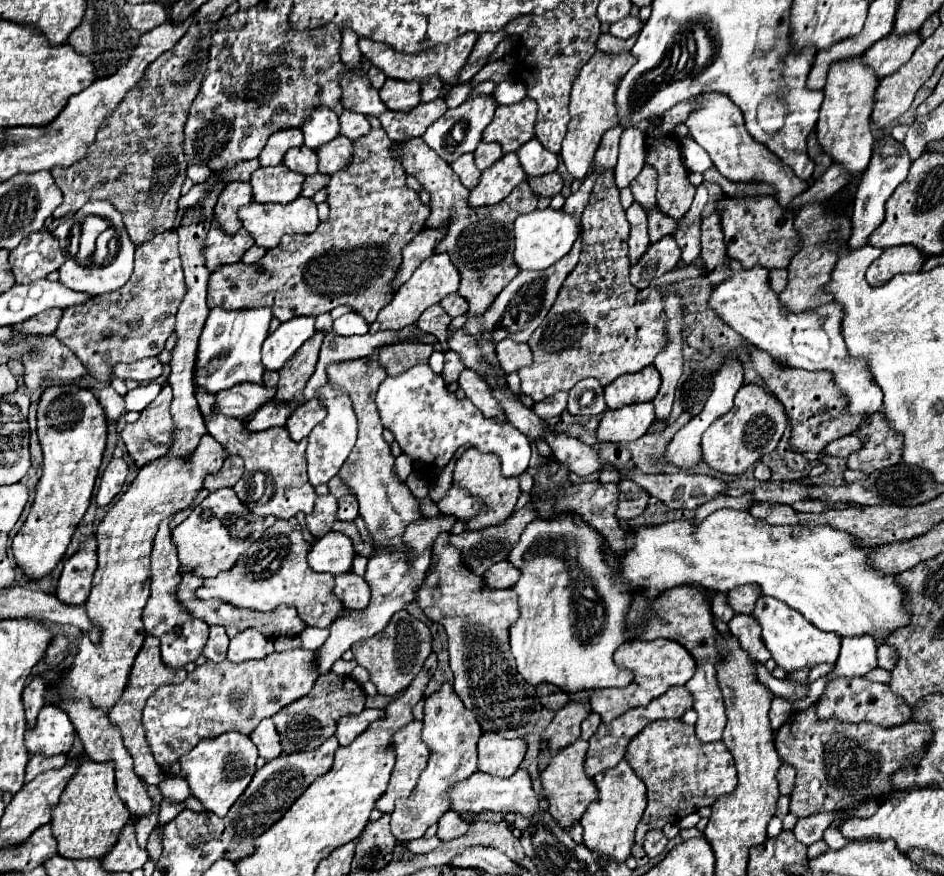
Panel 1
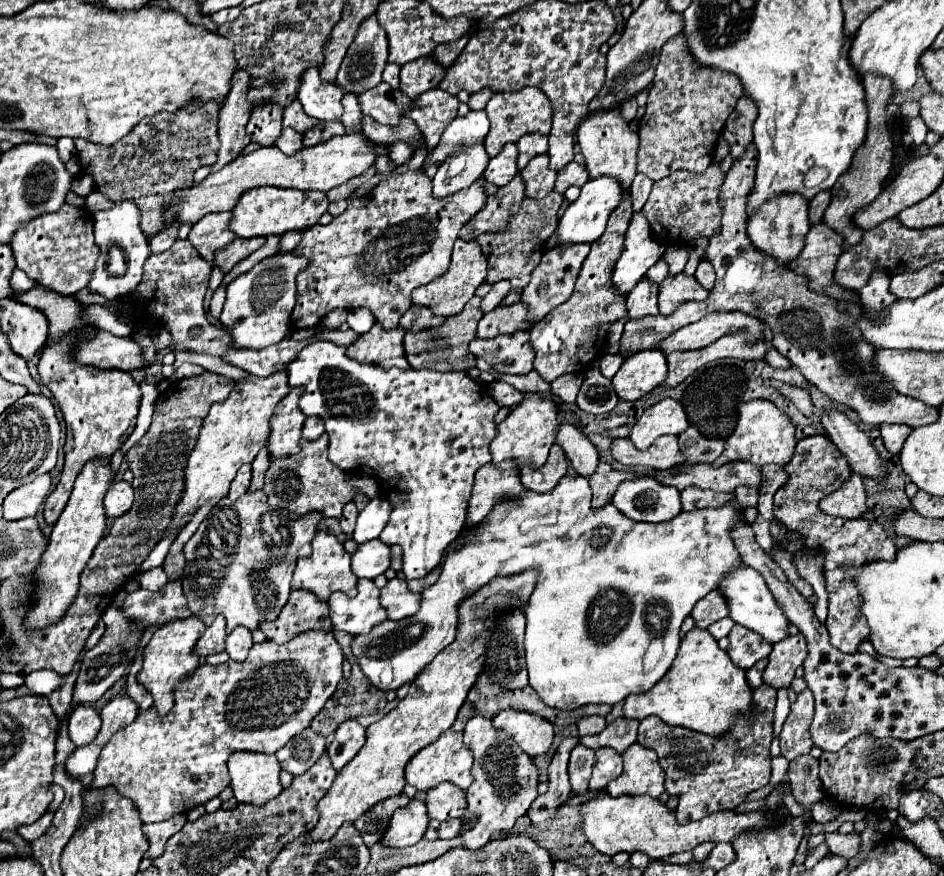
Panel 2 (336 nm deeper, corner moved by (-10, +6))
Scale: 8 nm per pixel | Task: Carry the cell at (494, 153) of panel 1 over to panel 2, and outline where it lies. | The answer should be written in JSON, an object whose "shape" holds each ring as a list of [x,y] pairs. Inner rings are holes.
{"shape":[[[524,135],[520,141],[518,141],[518,149],[520,149],[520,155],[518,155],[518,167],[524,169],[528,165],[528,161],[536,155],[542,155],[542,153],[548,153],[548,137],[546,135]]]}

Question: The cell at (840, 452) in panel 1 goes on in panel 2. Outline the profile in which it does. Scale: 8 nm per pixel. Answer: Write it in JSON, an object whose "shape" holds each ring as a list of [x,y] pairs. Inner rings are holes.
{"shape":[[[880,425],[880,431],[882,431],[882,439],[884,439],[886,449],[890,453],[898,455],[904,441],[912,433],[912,427],[908,427],[908,425]]]}

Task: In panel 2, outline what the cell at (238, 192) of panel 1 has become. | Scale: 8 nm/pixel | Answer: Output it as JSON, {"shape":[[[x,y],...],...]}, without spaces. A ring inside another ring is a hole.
{"shape":[[[210,213],[204,219],[200,219],[188,235],[190,245],[200,253],[202,259],[206,259],[208,263],[212,263],[214,259],[214,251],[228,245],[236,235],[228,229],[228,221],[230,221],[232,213]]]}

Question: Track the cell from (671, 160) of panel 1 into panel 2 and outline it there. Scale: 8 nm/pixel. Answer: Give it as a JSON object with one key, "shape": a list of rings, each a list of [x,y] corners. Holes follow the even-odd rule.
{"shape":[[[684,33],[672,37],[672,41],[662,47],[646,115],[640,121],[638,173],[644,173],[652,181],[664,179],[678,169],[704,173],[714,159],[714,147],[722,137],[724,121],[742,95],[744,87],[736,75],[702,67],[690,55]]]}

